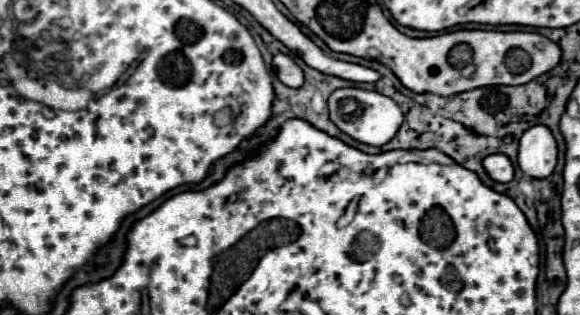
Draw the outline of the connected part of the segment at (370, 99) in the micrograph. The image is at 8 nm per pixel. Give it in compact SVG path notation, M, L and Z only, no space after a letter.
M342 88L342 90L332 92L328 100L328 108L330 108L330 120L344 134L370 146L384 146L386 142L390 142L404 120L400 106L392 98L378 92L362 90L362 88Z

